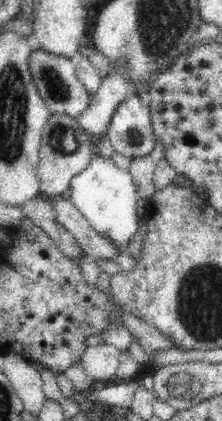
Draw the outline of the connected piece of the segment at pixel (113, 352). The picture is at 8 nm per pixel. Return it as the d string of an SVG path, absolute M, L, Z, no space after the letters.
M102 342L100 345L87 347L80 363L87 373L96 381L109 383L114 380L114 374L119 366L120 351L113 345Z

